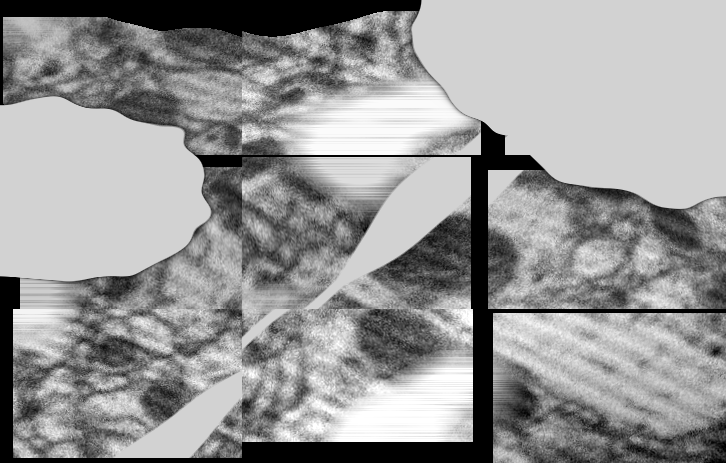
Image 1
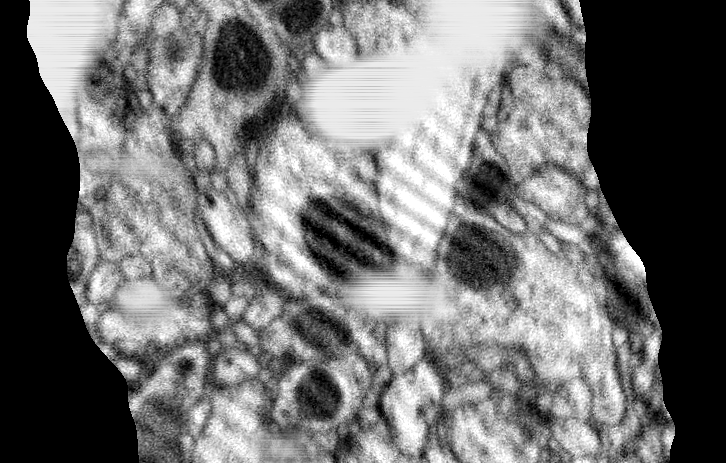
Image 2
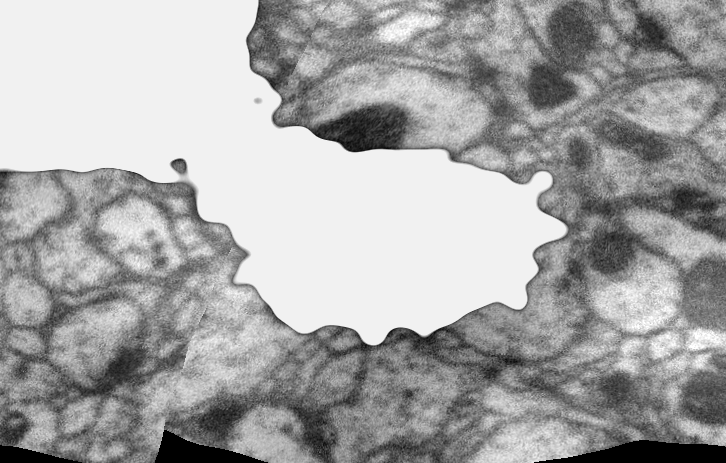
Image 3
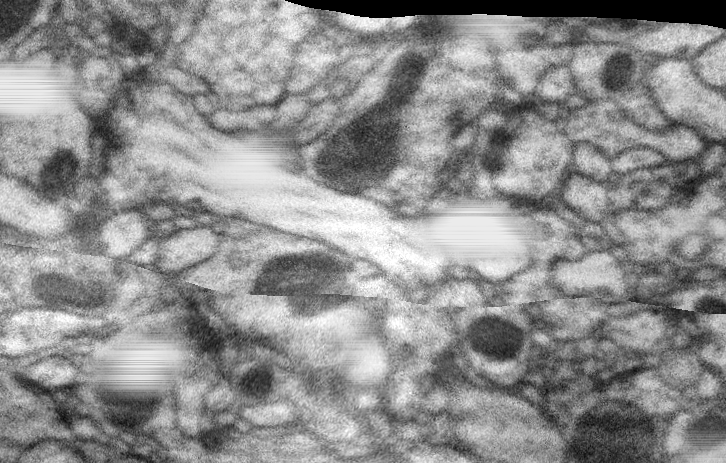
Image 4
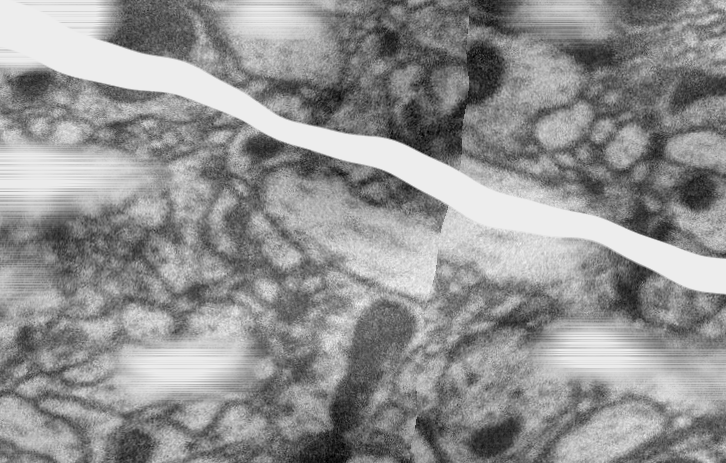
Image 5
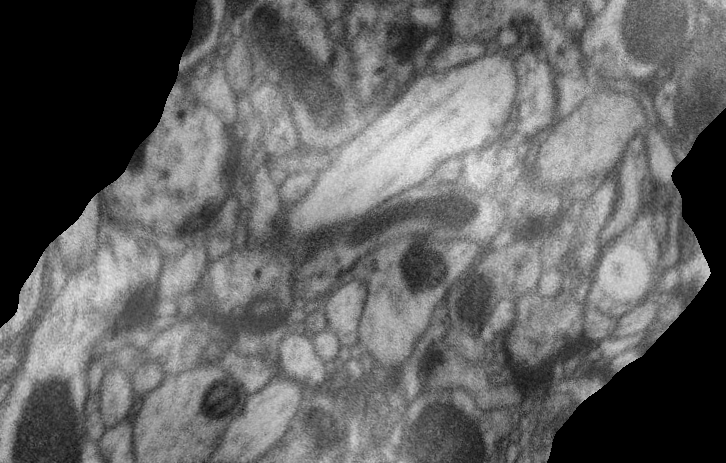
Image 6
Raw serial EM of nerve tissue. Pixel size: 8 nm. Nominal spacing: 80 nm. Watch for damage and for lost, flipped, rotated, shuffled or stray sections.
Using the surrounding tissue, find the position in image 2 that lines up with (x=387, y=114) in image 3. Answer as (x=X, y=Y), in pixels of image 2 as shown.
(x=301, y=216)

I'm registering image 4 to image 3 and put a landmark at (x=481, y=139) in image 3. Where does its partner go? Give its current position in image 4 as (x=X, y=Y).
(x=188, y=272)

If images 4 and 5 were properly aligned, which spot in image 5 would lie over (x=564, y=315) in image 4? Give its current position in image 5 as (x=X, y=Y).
(x=192, y=173)

